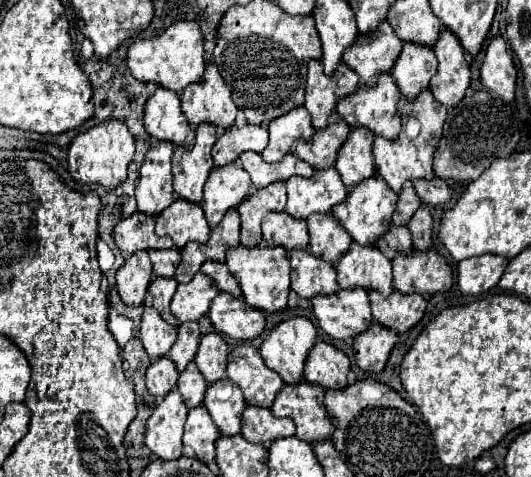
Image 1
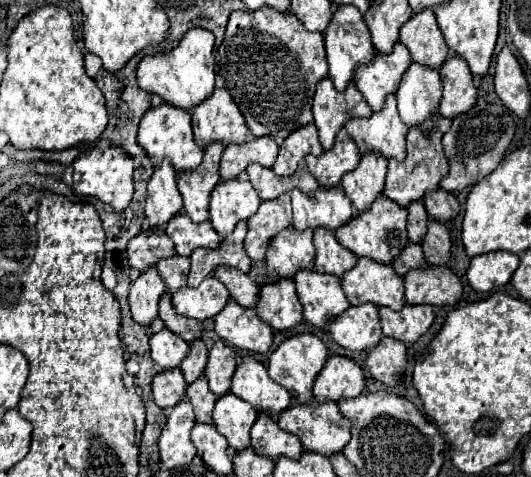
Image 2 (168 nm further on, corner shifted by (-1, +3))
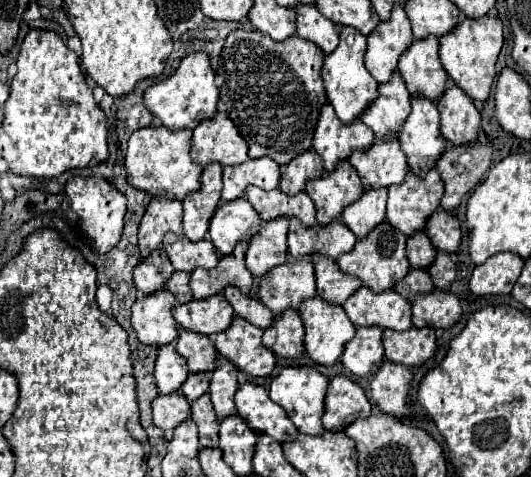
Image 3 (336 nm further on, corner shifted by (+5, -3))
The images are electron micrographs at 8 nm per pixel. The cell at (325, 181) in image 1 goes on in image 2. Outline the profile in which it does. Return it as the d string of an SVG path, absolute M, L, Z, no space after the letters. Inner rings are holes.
M298 188L290 192L292 196L292 210L294 210L294 222L292 226L296 230L316 228L324 226L330 230L336 230L338 226L346 224L352 214L352 202L348 196L344 196L344 188L316 188L312 196L300 192Z

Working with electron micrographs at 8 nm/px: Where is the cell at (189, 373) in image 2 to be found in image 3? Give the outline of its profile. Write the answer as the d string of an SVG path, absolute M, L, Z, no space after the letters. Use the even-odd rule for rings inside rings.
M190 374L180 390L188 402L194 402L208 392L208 386L210 386L210 374Z

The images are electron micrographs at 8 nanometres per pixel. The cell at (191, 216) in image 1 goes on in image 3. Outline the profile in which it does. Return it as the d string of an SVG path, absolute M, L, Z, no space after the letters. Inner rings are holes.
M166 234L164 250L174 270L180 272L194 272L196 268L214 268L218 264L218 254L210 240L190 242L186 236Z

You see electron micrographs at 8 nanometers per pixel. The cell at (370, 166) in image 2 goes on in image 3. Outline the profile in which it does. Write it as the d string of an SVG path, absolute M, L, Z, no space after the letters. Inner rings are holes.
M366 190L354 206L346 206L342 212L342 222L354 232L358 240L362 240L374 226L386 220L386 190Z

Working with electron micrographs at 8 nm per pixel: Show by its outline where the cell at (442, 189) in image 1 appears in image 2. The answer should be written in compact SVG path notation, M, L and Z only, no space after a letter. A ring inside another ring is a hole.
M438 188L436 192L428 192L428 196L424 196L424 206L430 218L446 222L450 218L454 218L460 210L460 204L456 200L456 196L452 192L444 192L442 188Z

